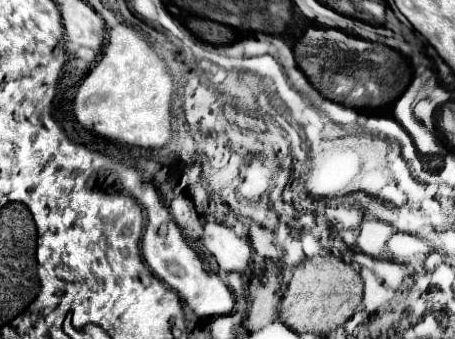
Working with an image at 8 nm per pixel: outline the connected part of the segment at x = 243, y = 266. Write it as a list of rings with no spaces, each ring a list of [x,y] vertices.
[[[207,223],[201,237],[203,247],[215,257],[217,265],[225,271],[245,273],[251,263],[251,247],[245,237],[239,237],[227,225]]]

